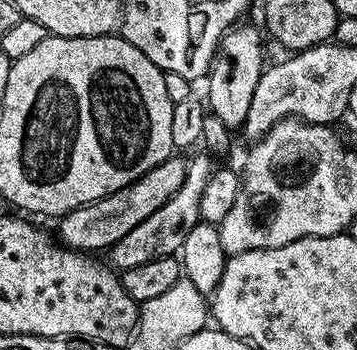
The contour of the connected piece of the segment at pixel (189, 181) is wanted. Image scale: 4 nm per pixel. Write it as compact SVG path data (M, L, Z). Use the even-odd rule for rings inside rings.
M199 152L193 159L189 159L186 166L184 184L168 199L168 204L157 212L152 212L148 220L143 220L124 236L124 240L116 240L116 244L108 251L108 262L115 271L121 272L128 268L140 268L140 264L148 264L148 260L175 257L181 251L184 240L192 228L200 221L200 196L204 196L204 184L214 175L215 163L205 153ZM110 257L110 258L109 258Z

